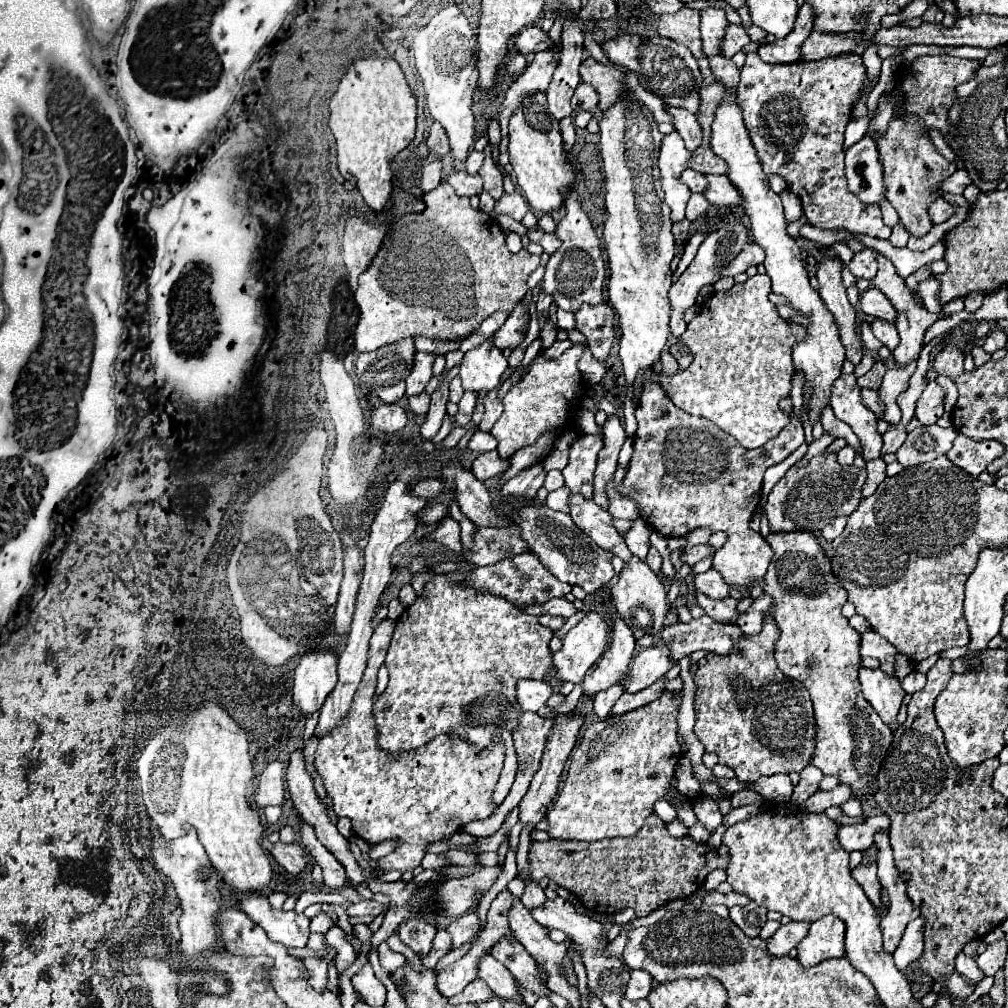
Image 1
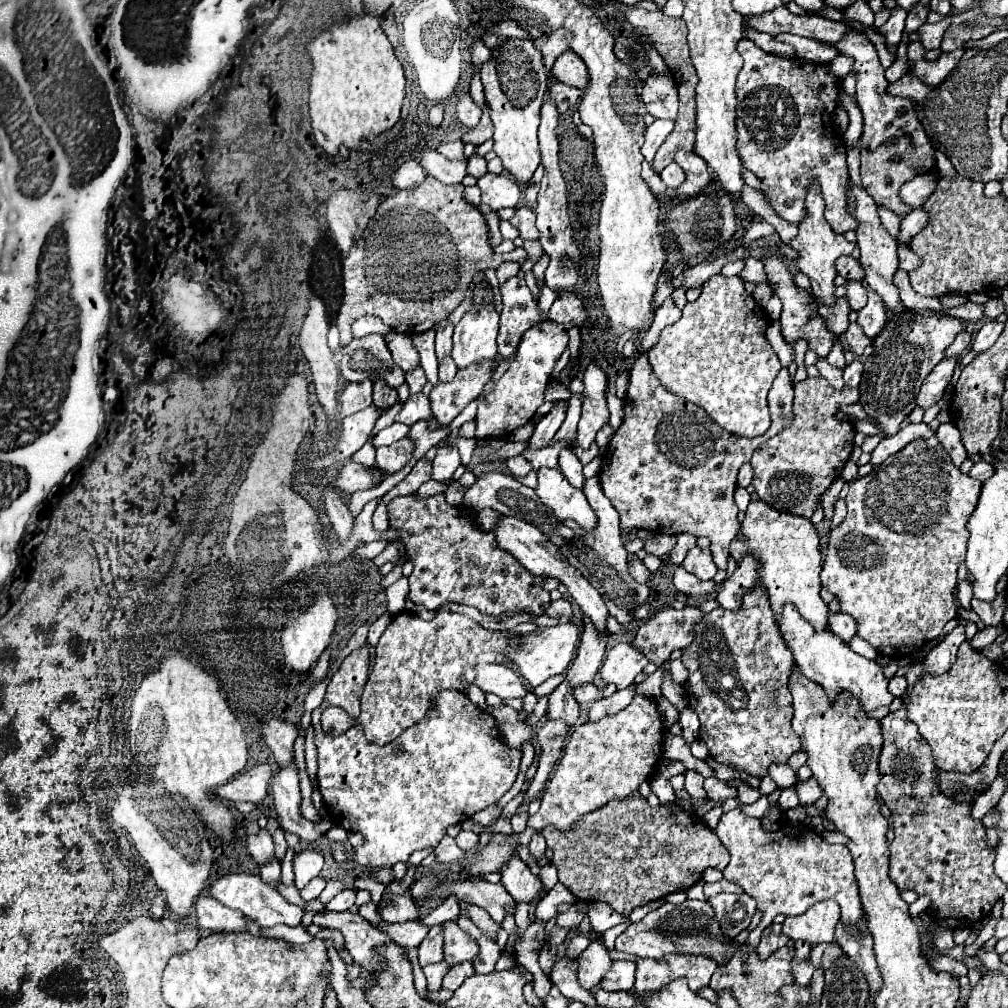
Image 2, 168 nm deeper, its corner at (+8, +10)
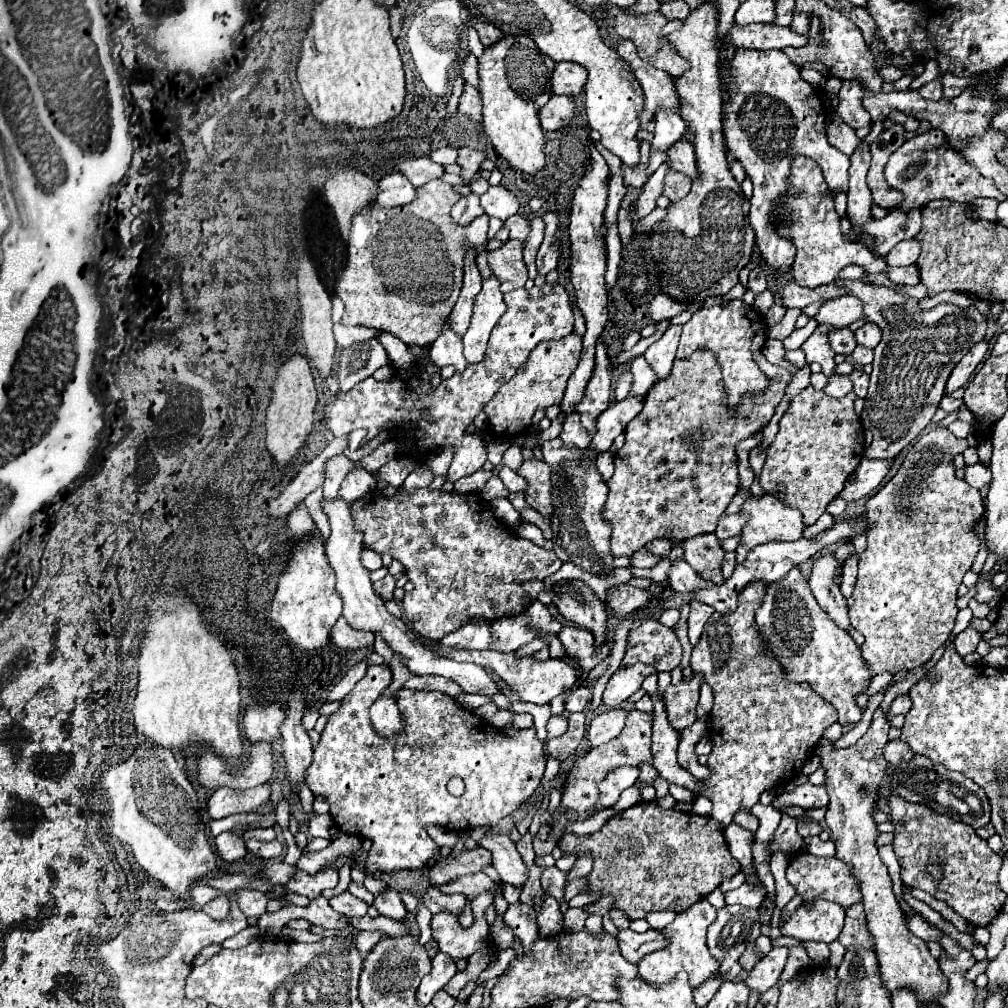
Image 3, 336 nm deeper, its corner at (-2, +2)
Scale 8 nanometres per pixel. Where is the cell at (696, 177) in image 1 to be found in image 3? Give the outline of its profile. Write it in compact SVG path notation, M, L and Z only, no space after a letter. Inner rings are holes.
M670 170L666 176L666 186L664 186L664 196L668 196L670 200L680 200L688 194L690 190L690 178L686 174L680 174L676 170Z

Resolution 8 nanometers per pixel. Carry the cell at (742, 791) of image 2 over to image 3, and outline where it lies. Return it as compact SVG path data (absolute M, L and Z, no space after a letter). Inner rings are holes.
M810 782L798 786L792 792L782 792L774 798L774 808L786 806L802 806L802 808L822 808L828 804L828 794L824 786L812 786Z

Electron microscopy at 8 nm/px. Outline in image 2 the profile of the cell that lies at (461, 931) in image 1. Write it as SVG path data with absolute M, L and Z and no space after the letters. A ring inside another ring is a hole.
M434 926L434 928L430 928L428 936L422 940L422 946L418 946L418 962L420 962L420 968L424 968L426 964L442 962L442 960L444 960L442 926Z

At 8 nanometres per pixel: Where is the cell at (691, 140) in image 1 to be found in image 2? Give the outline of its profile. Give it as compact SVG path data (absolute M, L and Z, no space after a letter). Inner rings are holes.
M654 74L644 80L640 98L654 118L674 120L678 116L678 90L670 74Z

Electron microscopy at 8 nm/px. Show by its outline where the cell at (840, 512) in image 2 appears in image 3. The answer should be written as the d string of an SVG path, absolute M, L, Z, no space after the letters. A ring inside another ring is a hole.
M853 554L844 561L843 577L840 585L843 596L848 599L852 596L858 572L858 555Z

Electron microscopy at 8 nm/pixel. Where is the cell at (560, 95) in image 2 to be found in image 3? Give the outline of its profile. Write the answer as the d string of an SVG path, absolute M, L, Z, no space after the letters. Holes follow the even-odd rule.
M552 96L540 110L540 122L544 130L560 130L576 116L576 102L568 96Z

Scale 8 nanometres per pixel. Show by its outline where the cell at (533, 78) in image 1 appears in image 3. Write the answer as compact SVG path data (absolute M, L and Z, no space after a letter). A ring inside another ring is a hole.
M462 146L458 154L458 164L462 166L462 178L470 180L484 160L486 160L486 150L474 150L474 148Z

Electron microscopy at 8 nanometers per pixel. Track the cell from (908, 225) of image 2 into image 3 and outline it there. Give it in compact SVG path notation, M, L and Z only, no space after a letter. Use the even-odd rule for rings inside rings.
M910 238L900 242L900 246L894 246L886 256L886 262L888 266L910 266L916 262L918 256L920 256L920 242L916 242L916 238Z

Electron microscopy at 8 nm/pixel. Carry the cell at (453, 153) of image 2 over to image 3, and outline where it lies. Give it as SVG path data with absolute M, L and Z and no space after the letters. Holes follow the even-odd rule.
M440 148L440 150L432 152L430 158L432 158L434 162L438 162L438 164L444 164L444 166L446 166L446 164L454 164L456 158L458 158L458 150L456 150L456 148Z

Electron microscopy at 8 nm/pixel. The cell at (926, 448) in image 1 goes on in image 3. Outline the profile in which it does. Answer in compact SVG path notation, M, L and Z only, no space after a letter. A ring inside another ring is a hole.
M862 458L860 466L856 468L856 480L846 482L840 496L846 498L848 502L856 502L856 500L868 496L882 482L882 478L888 474L890 468L892 468L892 462Z

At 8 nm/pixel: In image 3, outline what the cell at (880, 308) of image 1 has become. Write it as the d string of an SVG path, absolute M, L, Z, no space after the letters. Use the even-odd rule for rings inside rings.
M846 294L822 304L822 308L814 318L818 320L818 324L832 324L842 328L842 326L850 326L856 320L864 320L862 306L864 302L860 302L860 298L852 298L850 294Z

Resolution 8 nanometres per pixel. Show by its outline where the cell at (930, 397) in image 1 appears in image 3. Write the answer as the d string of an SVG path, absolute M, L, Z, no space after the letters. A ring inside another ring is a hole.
M982 340L982 342L978 342L978 344L956 364L956 368L952 370L952 374L950 374L950 378L948 378L948 384L946 384L946 394L948 394L948 396L954 394L958 388L962 388L962 386L968 384L972 372L974 372L976 366L984 360L986 352L988 352L988 342Z

